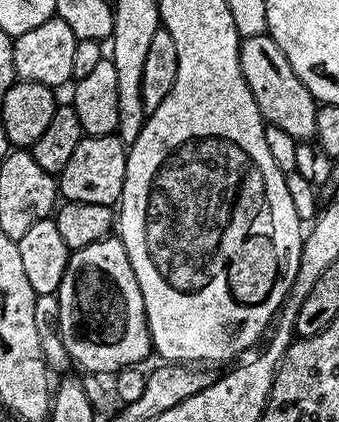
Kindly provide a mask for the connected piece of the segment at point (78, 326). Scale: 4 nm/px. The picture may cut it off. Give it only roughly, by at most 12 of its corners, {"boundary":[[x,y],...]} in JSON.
{"boundary":[[115,235],[68,257],[60,336],[73,365],[116,374],[153,351]]}

